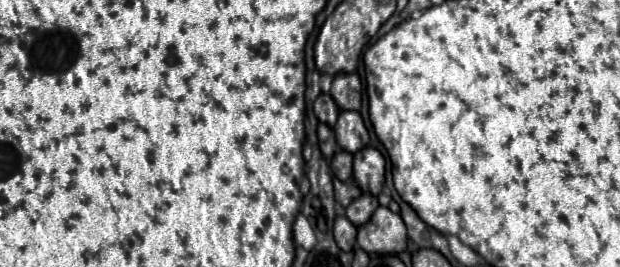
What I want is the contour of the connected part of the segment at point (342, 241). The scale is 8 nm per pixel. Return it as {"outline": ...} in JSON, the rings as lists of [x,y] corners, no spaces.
{"outline":[[[336,217],[334,221],[334,239],[342,251],[352,251],[356,245],[356,225],[352,225],[346,217]]]}

